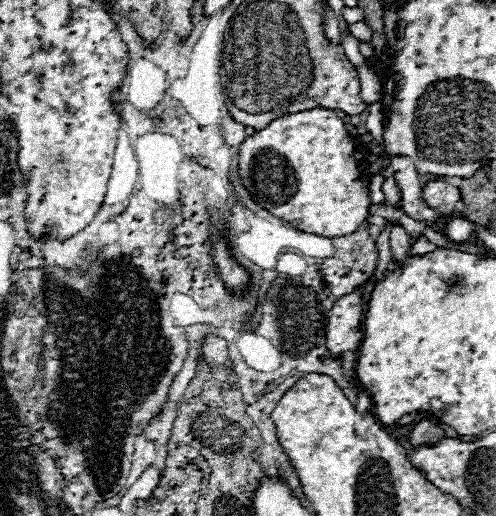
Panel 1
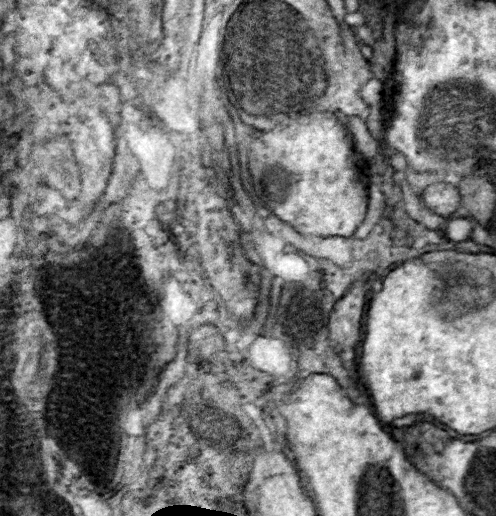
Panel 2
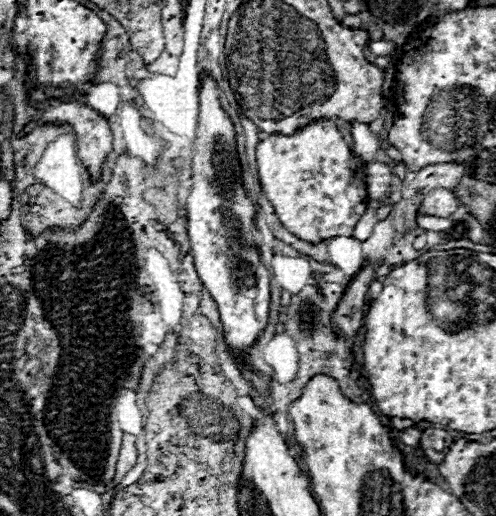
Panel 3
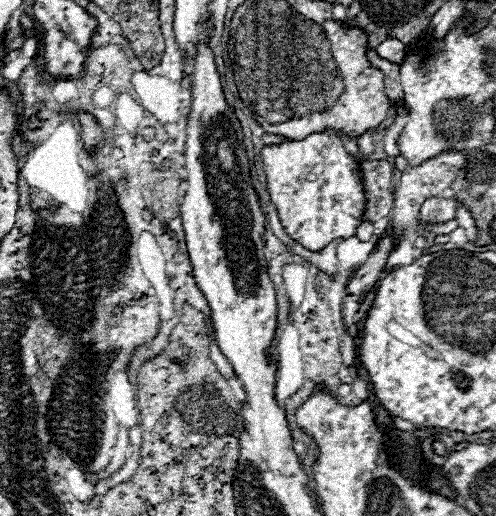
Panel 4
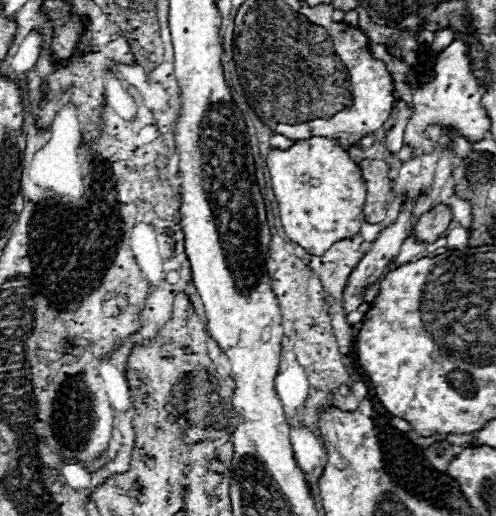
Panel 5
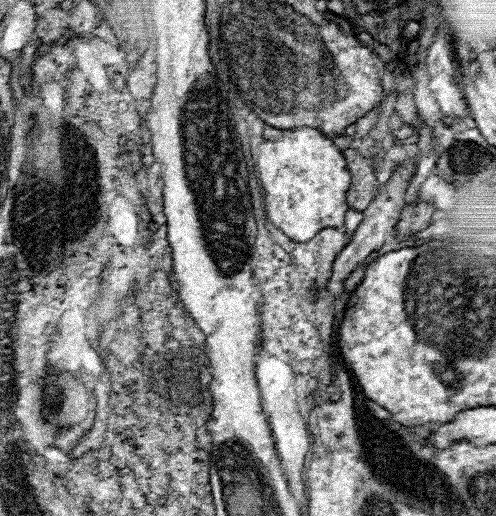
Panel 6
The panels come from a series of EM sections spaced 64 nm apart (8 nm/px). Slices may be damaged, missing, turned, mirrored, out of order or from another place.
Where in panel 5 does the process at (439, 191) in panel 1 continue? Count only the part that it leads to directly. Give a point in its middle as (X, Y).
(434, 222)

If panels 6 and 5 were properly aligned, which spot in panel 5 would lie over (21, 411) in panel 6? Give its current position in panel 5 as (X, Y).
(39, 425)

